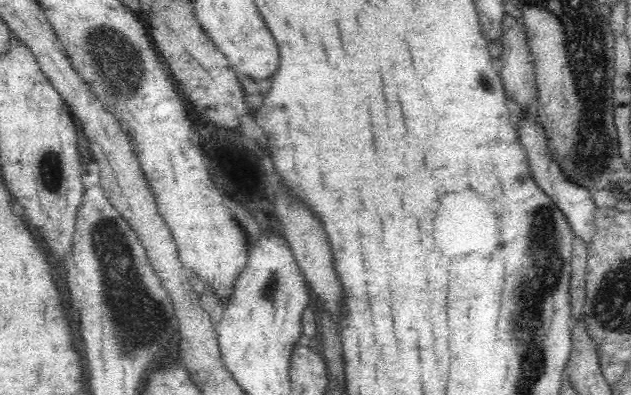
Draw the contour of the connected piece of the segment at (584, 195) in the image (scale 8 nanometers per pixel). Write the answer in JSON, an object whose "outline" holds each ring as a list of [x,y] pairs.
{"outline":[[[520,109],[514,114],[515,124],[518,127],[519,141],[526,152],[531,174],[537,186],[562,210],[575,237],[579,237],[586,244],[594,237],[595,211],[597,205],[593,202],[590,190],[577,183],[572,183],[553,161],[547,150],[548,138],[542,130],[542,124],[538,121],[537,114],[529,109]]]}

